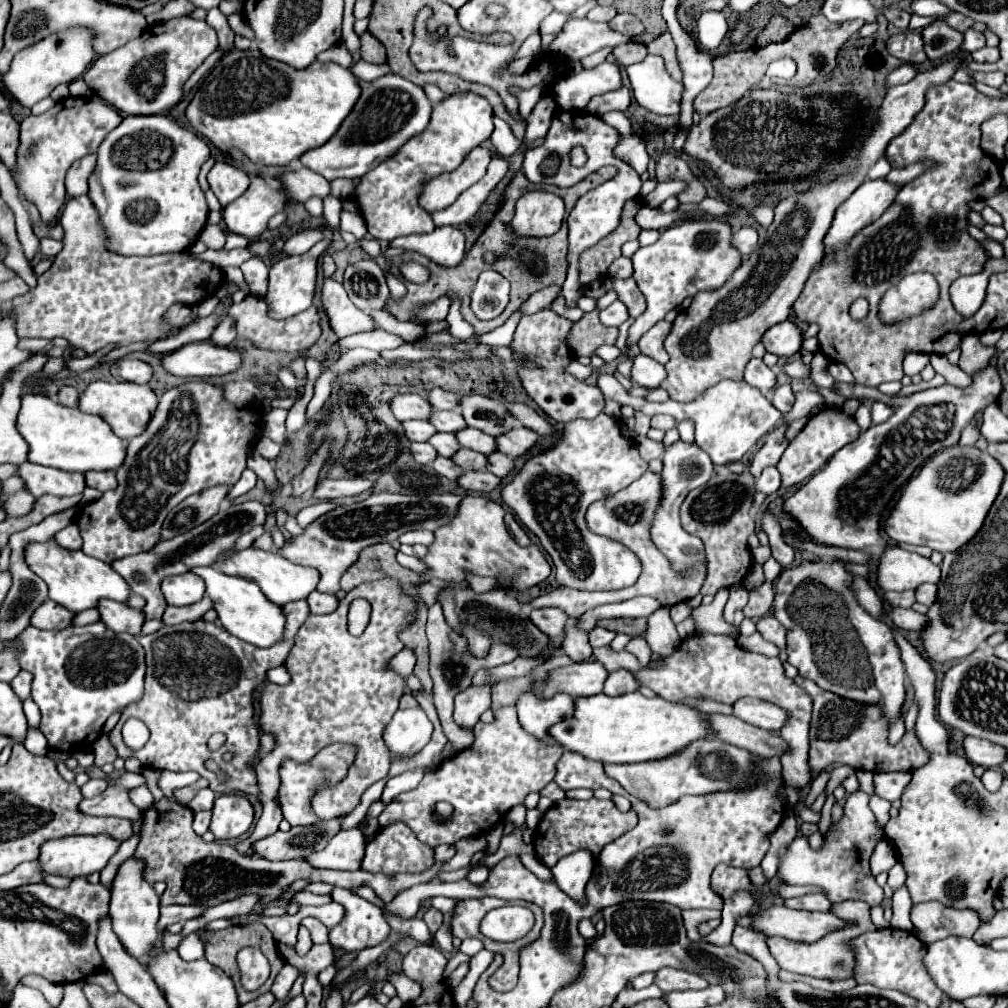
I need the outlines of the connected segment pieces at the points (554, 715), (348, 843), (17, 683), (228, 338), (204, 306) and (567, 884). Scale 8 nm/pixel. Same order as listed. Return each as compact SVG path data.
M525 691L519 695L515 707L521 727L527 733L535 735L537 739L547 741L549 739L547 729L559 723L563 717L571 715L573 697L569 697L567 693L555 693L555 697L545 699L535 695L533 691Z
M337 835L329 841L329 845L323 851L311 853L305 857L309 865L315 865L317 869L343 869L343 871L357 871L361 869L365 853L365 837L363 835Z
M21 669L19 675L11 681L11 687L15 689L15 693L17 693L21 699L25 699L25 697L31 693L31 681L33 681L33 675L31 675L29 671Z
M225 317L211 335L211 343L217 347L229 347L235 341L235 323Z
M215 296L209 297L202 301L197 308L198 317L204 318L209 316L216 309L219 302L220 300Z
M577 851L567 857L563 857L557 865L551 867L555 883L575 901L587 903L585 901L585 885L591 877L593 863L591 863L591 853L589 851Z

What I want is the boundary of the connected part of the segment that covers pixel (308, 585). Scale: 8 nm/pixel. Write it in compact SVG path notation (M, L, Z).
M247 547L243 551L235 551L235 549L225 551L221 555L221 559L215 563L215 567L219 571L227 573L227 575L243 577L243 579L249 579L249 581L257 583L259 589L265 593L265 597L271 599L275 605L283 605L283 603L289 603L289 601L303 599L319 583L319 573L315 573L315 569L295 565L295 563L283 559L275 551L263 551L263 549L257 549L257 547Z

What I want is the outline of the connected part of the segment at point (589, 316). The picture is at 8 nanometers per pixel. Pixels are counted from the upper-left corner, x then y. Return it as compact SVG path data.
M591 311L585 313L581 321L577 321L571 329L569 345L575 355L589 355L599 347L599 345L615 345L617 341L617 329L607 327L599 321L599 313Z

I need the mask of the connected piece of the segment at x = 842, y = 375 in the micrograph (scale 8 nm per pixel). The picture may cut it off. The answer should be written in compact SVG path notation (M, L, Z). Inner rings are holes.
M829 363L829 373L839 383L847 383L847 385L853 385L855 383L855 377L851 375L851 371L845 365L841 365L841 363Z

